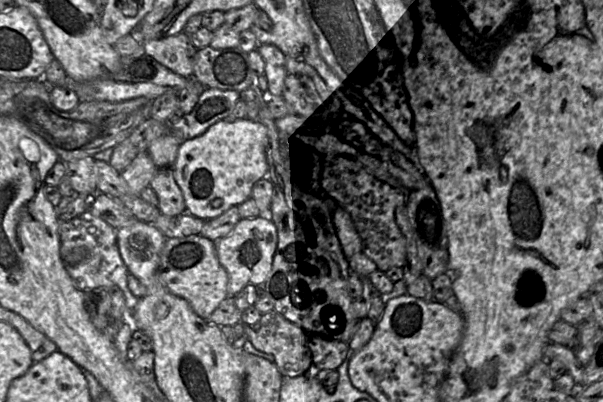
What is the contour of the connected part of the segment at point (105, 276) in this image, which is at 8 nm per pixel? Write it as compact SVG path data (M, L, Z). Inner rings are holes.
M86 211L84 214L69 221L59 221L58 234L60 239L60 256L65 269L76 286L82 291L97 287L108 288L110 286L118 286L125 297L126 308L122 313L123 321L130 327L132 332L138 330L133 313L139 298L133 295L128 288L127 276L129 272L118 249L117 229ZM75 248L84 248L86 256L77 264L65 262Z

